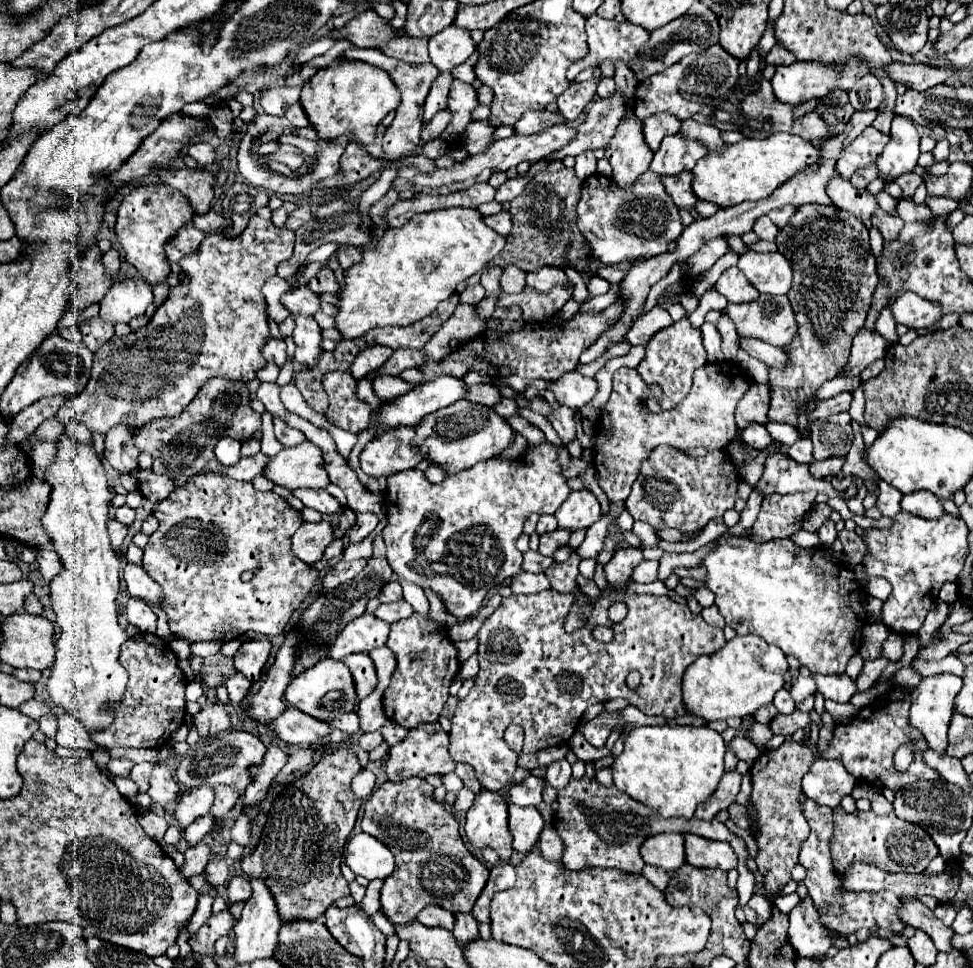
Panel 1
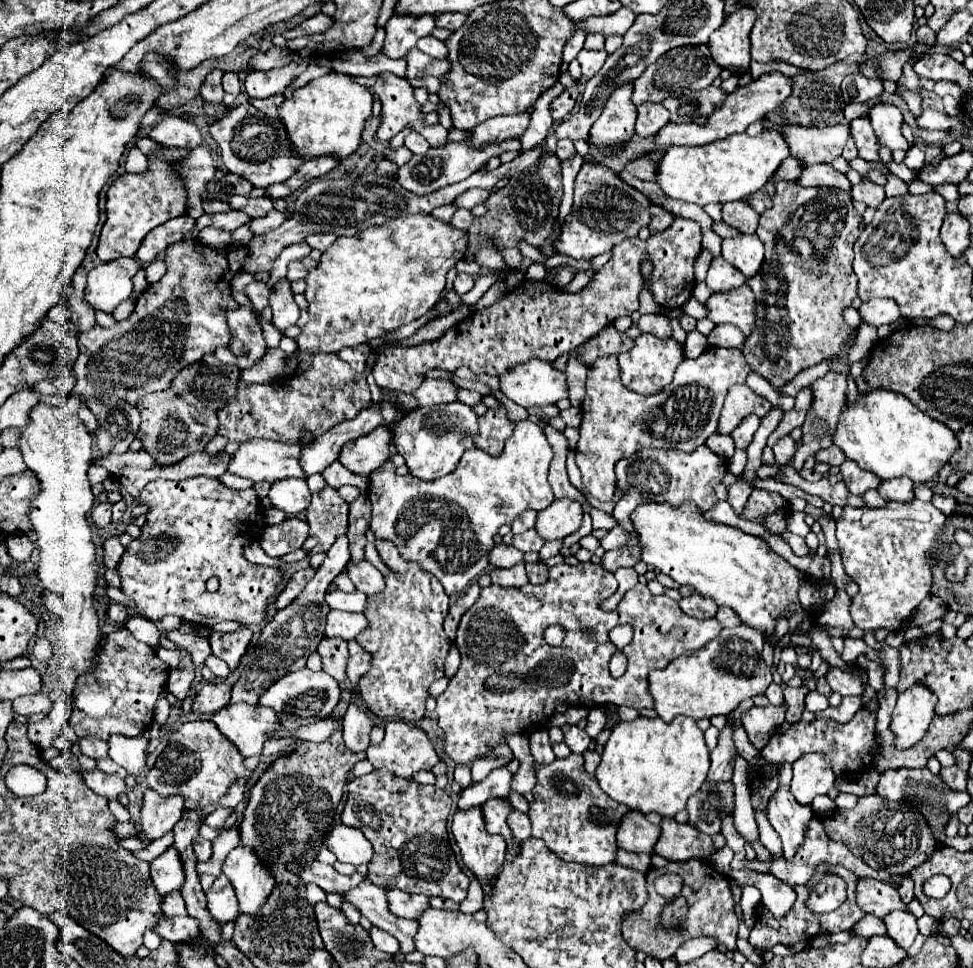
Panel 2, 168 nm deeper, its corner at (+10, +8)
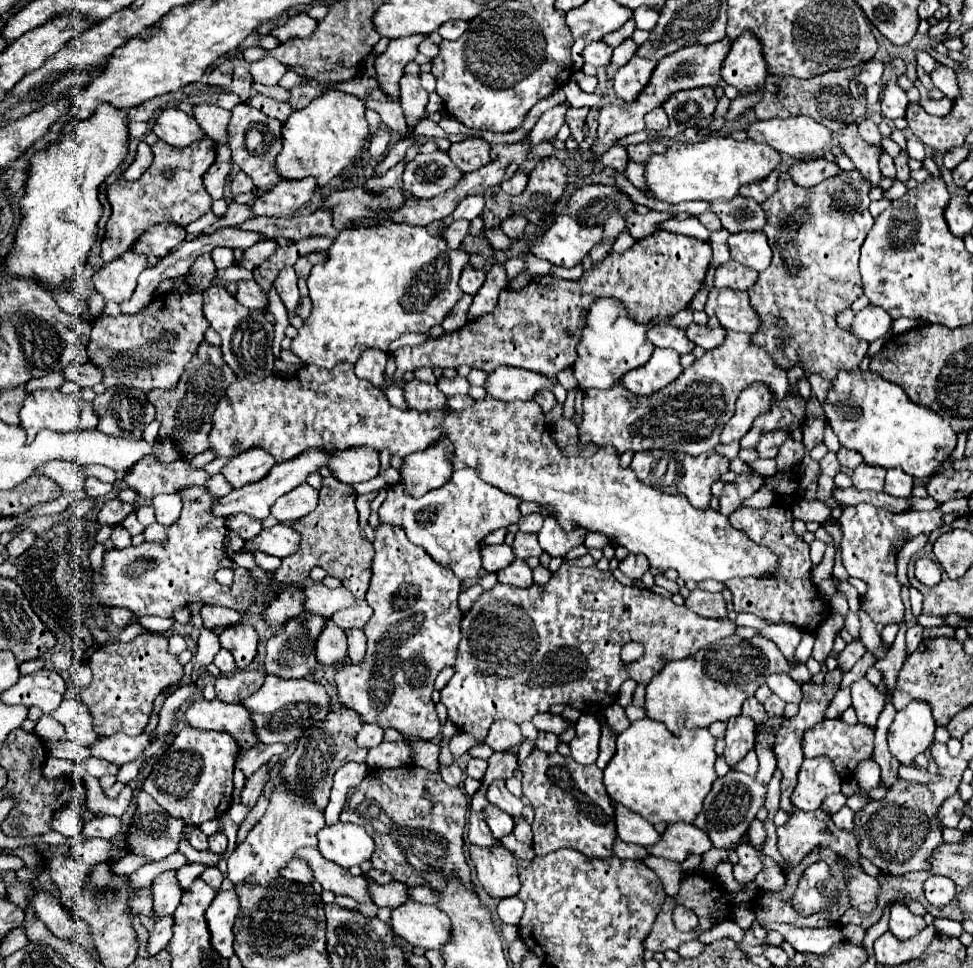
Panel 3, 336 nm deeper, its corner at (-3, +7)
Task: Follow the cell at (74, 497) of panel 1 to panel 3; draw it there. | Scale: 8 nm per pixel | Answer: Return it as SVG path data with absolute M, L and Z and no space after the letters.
M38 390L34 394L28 394L20 410L20 420L22 420L22 428L28 434L28 440L32 440L32 436L36 436L44 428L52 432L74 432L74 430L88 430L98 426L98 416L94 414L90 402L84 402L78 396L62 394L60 390Z

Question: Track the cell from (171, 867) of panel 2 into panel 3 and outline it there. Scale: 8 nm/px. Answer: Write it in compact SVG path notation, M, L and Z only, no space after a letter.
M166 870L158 874L152 882L152 894L154 894L154 910L158 916L172 914L182 898L182 888L176 878L176 870Z

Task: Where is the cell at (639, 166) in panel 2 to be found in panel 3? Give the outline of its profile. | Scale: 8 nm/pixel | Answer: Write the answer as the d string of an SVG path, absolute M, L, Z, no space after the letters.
M646 142L644 144L630 144L630 146L626 146L626 150L628 150L630 160L638 162L638 164L644 164L644 160L648 160L648 156L654 154L650 144L646 144Z

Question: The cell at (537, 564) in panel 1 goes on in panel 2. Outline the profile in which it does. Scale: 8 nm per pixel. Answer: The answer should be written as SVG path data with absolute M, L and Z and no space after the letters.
M495 543L495 547L489 551L489 563L493 567L513 567L515 563L523 561L523 553L515 551L515 547L505 543Z

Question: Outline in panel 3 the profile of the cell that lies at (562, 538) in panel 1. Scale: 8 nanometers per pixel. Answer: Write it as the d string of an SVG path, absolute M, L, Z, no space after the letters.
M524 532L516 534L512 548L518 554L518 558L522 558L522 560L526 560L530 556L542 556L542 552L544 552L538 544L538 536L536 534L524 534Z

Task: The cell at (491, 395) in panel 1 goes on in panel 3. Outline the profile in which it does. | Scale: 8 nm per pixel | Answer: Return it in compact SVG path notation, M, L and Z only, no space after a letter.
M416 378L406 384L404 396L406 396L408 406L418 412L448 408L448 396L444 396L434 384L426 384Z

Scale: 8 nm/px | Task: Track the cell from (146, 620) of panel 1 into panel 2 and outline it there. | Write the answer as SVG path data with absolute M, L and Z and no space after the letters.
M111 605L111 607L107 609L107 617L109 617L109 621L113 621L113 623L123 623L123 621L127 619L127 609L125 609L125 605Z

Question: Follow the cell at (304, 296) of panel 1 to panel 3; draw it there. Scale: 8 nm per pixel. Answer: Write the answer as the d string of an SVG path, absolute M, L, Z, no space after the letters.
M244 280L244 282L238 282L238 294L236 294L236 300L250 308L250 310L264 310L268 306L268 298L266 298L266 292L254 284L254 280Z

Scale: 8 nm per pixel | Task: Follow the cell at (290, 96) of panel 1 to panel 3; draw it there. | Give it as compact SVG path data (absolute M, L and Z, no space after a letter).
M264 56L262 60L254 62L250 66L250 74L254 78L254 82L264 84L264 86L274 86L280 82L280 78L286 74L284 64L280 64L276 58L272 56Z

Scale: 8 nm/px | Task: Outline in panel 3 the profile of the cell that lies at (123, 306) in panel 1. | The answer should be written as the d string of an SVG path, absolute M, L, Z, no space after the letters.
M128 252L114 262L104 264L94 276L94 288L104 296L106 302L126 302L134 294L136 278L146 268L144 256Z

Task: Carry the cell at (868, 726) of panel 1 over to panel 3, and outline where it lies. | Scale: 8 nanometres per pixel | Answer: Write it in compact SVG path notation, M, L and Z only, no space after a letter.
M840 718L836 720L822 720L816 724L816 728L810 728L804 732L802 740L802 750L806 758L816 758L816 756L828 756L834 762L836 772L842 776L842 780L850 780L854 774L854 768L872 756L874 750L874 728L868 728L866 724L856 724L848 726Z

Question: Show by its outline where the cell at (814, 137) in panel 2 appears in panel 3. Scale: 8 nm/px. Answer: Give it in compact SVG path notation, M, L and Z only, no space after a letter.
M808 116L758 120L748 128L748 136L754 142L764 142L796 160L824 156L824 152L832 146L830 130Z

